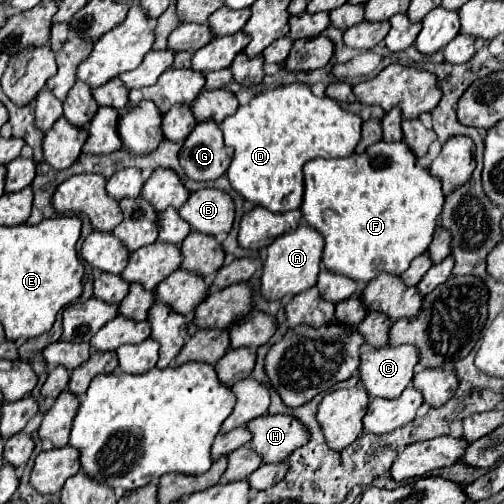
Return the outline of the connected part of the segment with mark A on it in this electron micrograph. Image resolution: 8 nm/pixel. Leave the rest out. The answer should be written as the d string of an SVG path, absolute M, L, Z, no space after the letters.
M303 222L297 226L295 232L279 236L267 248L267 260L263 264L263 274L261 274L261 296L265 300L281 300L287 294L295 296L303 290L313 288L317 282L317 274L321 270L321 252L323 252L321 234L317 234Z

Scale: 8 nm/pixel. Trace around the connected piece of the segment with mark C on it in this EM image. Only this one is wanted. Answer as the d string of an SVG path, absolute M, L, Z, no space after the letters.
M403 344L399 348L393 348L393 346L365 348L361 352L361 364L359 364L361 380L359 380L359 384L367 390L369 398L387 398L387 400L397 398L409 386L417 360L419 360L417 348L411 344Z

